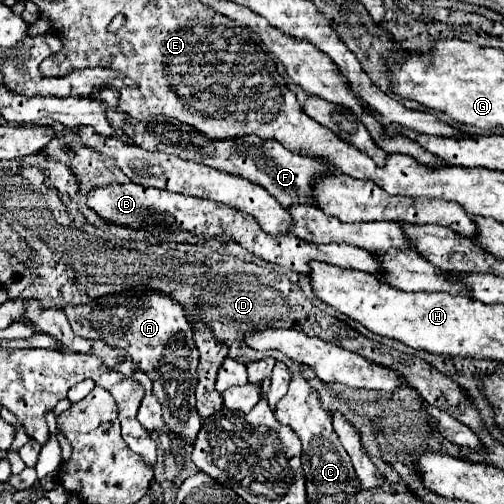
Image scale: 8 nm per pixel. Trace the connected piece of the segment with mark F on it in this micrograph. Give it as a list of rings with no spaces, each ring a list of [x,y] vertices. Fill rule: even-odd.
[[[101,89],[89,93],[89,97],[101,101],[107,105],[107,121],[115,131],[121,131],[131,137],[131,143],[137,147],[143,147],[147,151],[161,151],[169,155],[177,155],[187,161],[195,161],[207,167],[215,167],[219,171],[227,171],[231,175],[239,175],[245,179],[253,179],[261,187],[265,187],[281,207],[289,207],[291,203],[311,203],[311,179],[315,175],[327,173],[327,165],[319,163],[319,159],[307,159],[301,155],[295,155],[287,151],[283,145],[275,141],[263,141],[257,135],[247,135],[243,139],[229,139],[221,143],[211,143],[209,139],[203,139],[197,131],[191,131],[191,127],[183,127],[183,123],[175,123],[175,119],[167,119],[165,115],[157,117],[147,117],[143,123],[135,123],[127,119],[127,115],[115,113],[115,103],[117,103],[117,91],[115,89]]]

